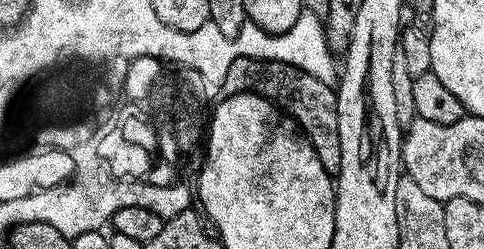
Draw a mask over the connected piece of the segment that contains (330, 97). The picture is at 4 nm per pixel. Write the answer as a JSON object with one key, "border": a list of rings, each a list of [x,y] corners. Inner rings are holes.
{"border":[[[262,58],[235,59],[231,68],[227,68],[225,79],[229,82],[229,95],[258,94],[270,99],[274,106],[291,116],[301,133],[315,148],[315,152],[328,174],[335,176],[339,173],[343,160],[343,144],[339,144],[337,91],[333,86],[323,84],[323,80],[315,80],[315,76],[311,76],[311,72],[303,72],[303,68],[298,66]]]}

